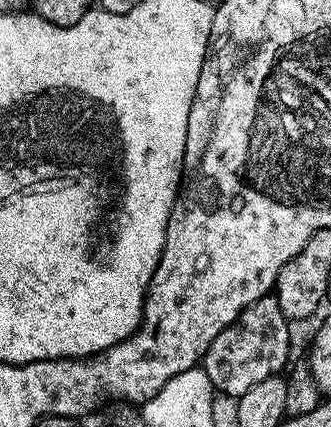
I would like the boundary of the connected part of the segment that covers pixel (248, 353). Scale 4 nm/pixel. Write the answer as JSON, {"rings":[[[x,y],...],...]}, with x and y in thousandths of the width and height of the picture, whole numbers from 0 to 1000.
{"rings":[[[828,689],[792,691],[764,714],[737,724],[698,763],[637,801],[607,843],[610,867],[631,883],[637,904],[665,927],[737,925],[801,883],[846,876],[870,857],[867,829],[879,822],[882,759],[849,733],[849,714]]]}

